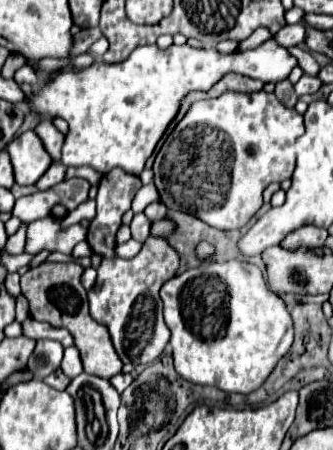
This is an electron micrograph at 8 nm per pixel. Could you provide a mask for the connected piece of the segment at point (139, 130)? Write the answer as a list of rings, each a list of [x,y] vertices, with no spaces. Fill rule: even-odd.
[[[274,39],[256,49],[236,49],[228,55],[190,45],[170,45],[168,49],[144,45],[120,63],[94,61],[86,69],[58,71],[36,85],[26,101],[34,115],[62,117],[68,123],[68,135],[62,145],[62,161],[66,167],[88,165],[102,175],[120,167],[138,175],[166,127],[176,117],[180,101],[190,91],[208,91],[228,73],[238,73],[262,83],[278,83],[286,79],[296,65],[288,49],[280,47]],[[100,79],[108,79],[108,87],[100,87]]]

